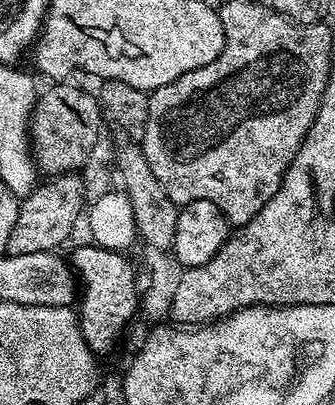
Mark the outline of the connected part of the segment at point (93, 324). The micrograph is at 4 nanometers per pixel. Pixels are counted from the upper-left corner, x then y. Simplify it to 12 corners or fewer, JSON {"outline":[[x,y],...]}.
{"outline":[[119,251],[70,256],[78,318],[93,353],[138,315],[136,271]]}

